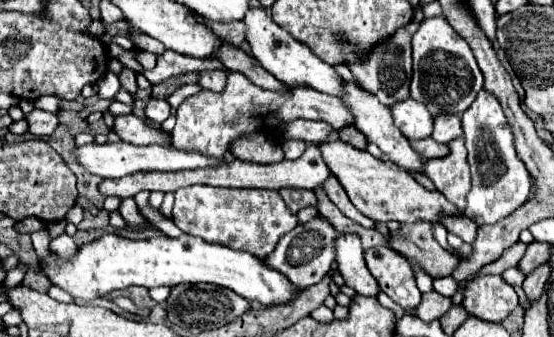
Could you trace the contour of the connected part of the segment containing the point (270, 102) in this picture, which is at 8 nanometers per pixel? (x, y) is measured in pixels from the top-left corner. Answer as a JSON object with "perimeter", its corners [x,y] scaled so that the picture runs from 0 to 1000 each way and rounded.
{"perimeter":[[[413,217],[410,264],[399,282],[384,270],[363,270],[319,318],[319,371],[309,389],[309,407],[319,442],[370,448],[374,460],[399,466],[413,454],[413,424],[428,401],[446,401],[457,389],[489,395],[496,365],[522,365],[532,353],[590,359],[605,389],[616,389],[626,371],[641,371],[634,323],[616,294],[558,270],[558,258],[536,258],[518,282],[507,282],[449,246],[449,234],[442,234],[435,217]]]}

